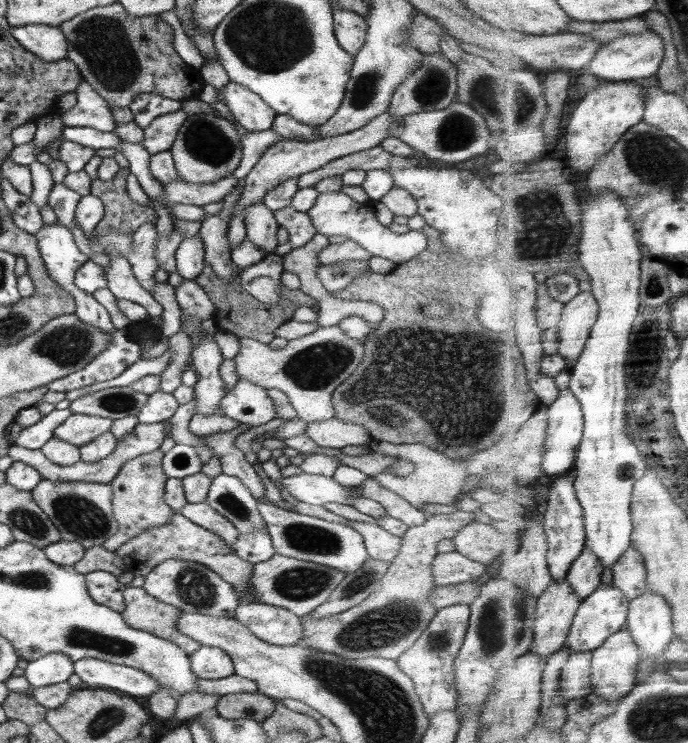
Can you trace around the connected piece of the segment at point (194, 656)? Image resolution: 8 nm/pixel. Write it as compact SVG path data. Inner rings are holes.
M200 645L200 649L190 655L192 672L198 679L224 679L233 676L231 657L215 647Z

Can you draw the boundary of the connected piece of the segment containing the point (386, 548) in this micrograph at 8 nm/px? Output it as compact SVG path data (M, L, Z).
M351 520L354 527L362 536L369 558L392 562L400 552L401 537L390 534L380 525L368 524Z

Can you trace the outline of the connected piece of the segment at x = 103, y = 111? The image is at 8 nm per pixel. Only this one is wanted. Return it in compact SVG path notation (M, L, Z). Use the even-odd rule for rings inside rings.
M84 79L76 87L78 108L62 113L65 126L85 126L116 133L110 105Z

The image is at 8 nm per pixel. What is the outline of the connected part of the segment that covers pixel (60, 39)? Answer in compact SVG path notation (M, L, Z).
M45 24L9 25L9 33L22 48L46 62L56 62L67 55L67 40L60 27Z

